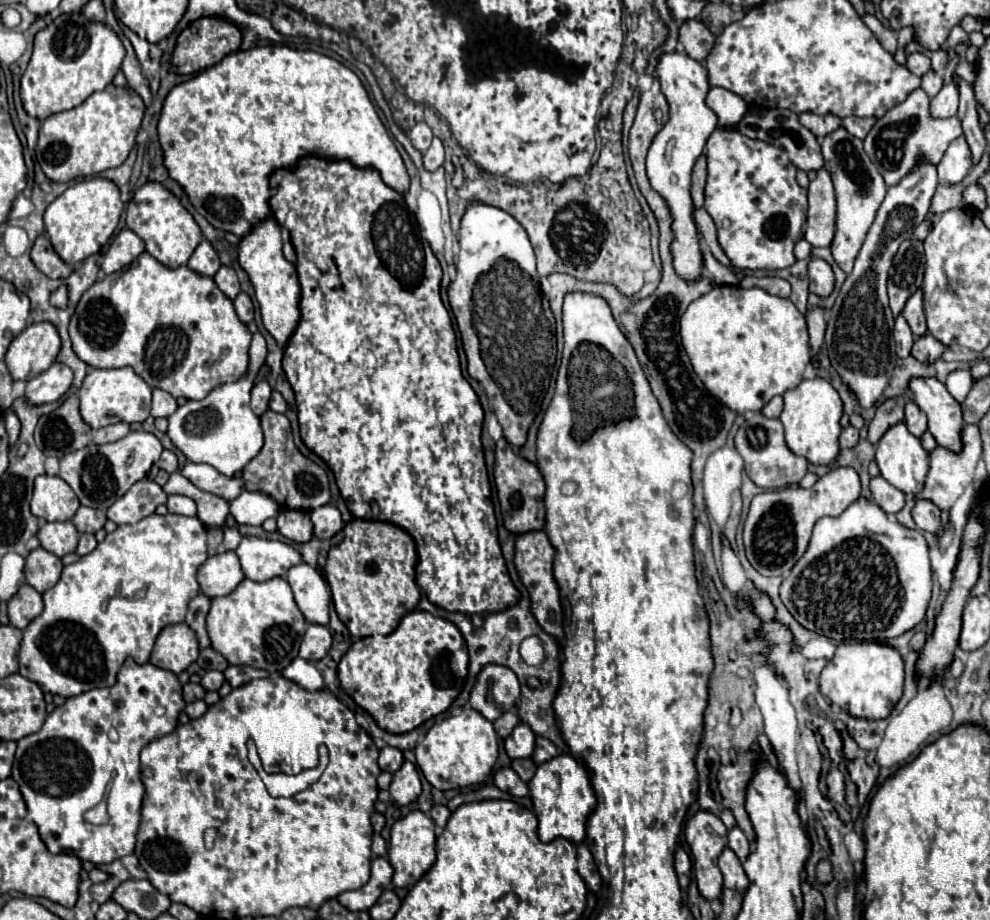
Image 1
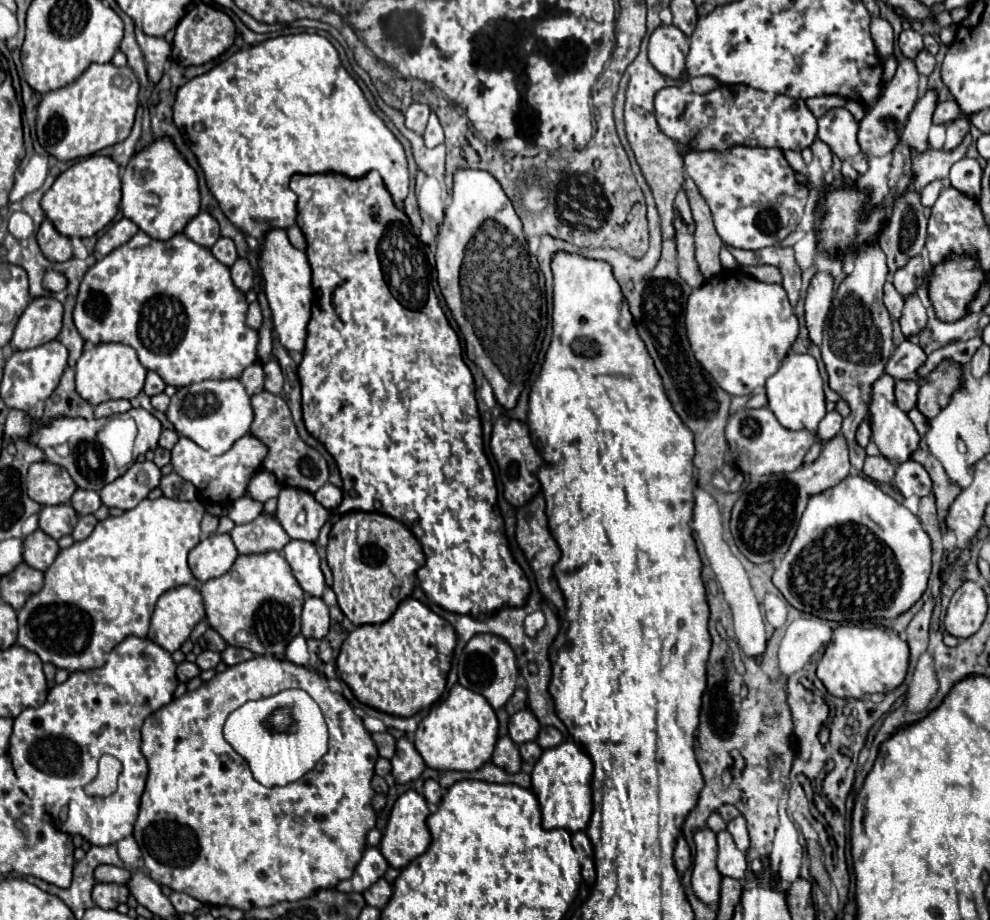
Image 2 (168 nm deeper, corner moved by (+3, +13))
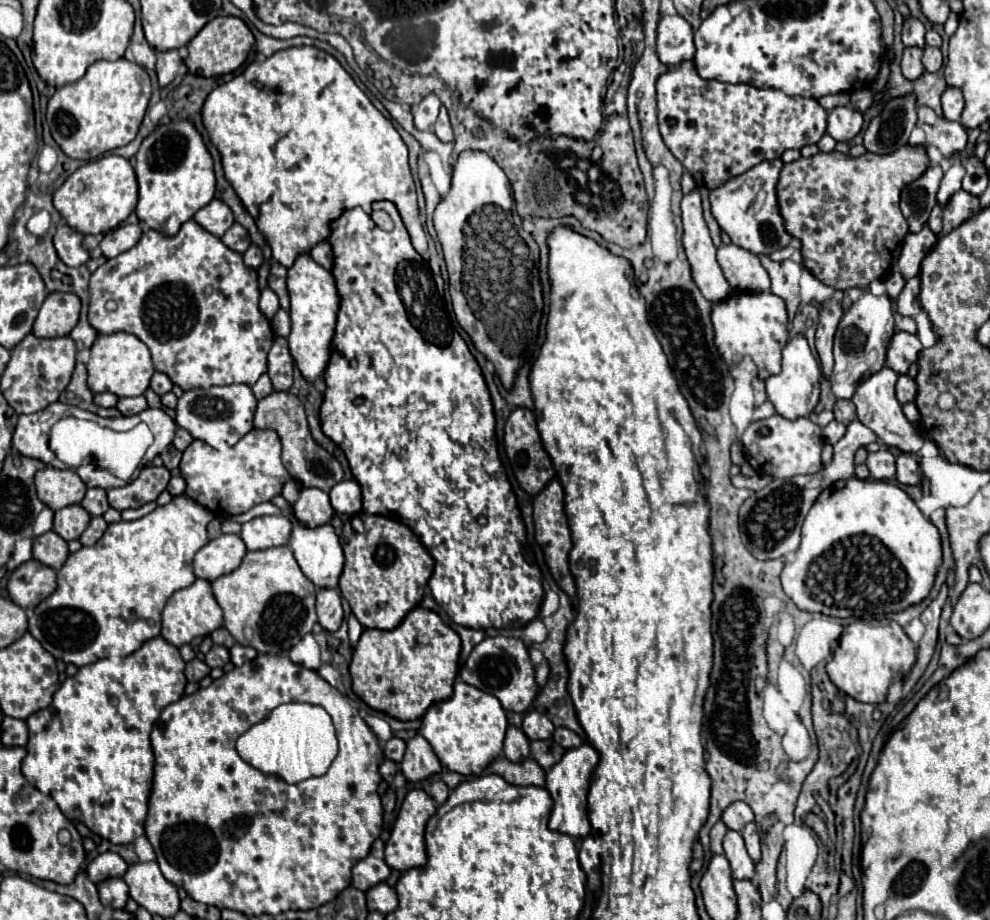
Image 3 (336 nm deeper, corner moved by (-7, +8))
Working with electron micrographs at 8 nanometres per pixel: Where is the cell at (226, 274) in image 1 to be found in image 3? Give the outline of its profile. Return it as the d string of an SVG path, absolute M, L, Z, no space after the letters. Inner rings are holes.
M234 223L234 225L224 233L222 241L224 241L224 245L228 245L230 249L234 249L234 251L238 251L238 253L244 253L244 251L248 249L248 245L250 245L250 235L248 235L248 231L246 231L240 223Z

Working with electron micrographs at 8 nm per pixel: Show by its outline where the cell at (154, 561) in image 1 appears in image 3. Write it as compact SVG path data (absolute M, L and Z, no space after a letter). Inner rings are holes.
M180 495L164 507L156 507L142 519L108 525L96 545L82 547L80 551L68 555L68 561L58 571L58 589L34 609L28 629L48 653L76 667L104 658L113 657L113 661L120 661L126 653L134 653L134 649L140 649L146 641L160 635L160 615L168 597L196 581L192 559L196 551L208 543L206 525L212 519L214 513Z

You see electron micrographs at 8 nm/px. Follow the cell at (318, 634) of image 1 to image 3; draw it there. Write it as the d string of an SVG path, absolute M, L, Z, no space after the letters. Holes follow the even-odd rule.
M320 589L316 595L316 613L318 613L318 623L326 631L336 631L344 617L340 593L336 589Z

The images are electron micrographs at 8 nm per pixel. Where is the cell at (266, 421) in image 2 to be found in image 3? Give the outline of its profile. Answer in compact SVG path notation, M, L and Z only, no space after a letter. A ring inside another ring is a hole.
M274 391L268 397L260 399L258 407L256 407L256 415L254 415L254 427L256 429L274 429L280 435L282 463L284 463L286 471L296 481L300 481L304 487L318 487L328 493L336 483L340 483L344 479L340 461L312 439L308 421L306 421L306 413L304 413L304 405L296 395L292 395L288 391Z

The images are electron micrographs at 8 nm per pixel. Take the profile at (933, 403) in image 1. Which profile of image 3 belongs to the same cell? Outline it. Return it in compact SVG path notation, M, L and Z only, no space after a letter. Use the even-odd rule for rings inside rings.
M896 331L886 351L886 367L902 375L918 359L920 351L922 351L922 343L918 341L916 335L906 333L906 331Z

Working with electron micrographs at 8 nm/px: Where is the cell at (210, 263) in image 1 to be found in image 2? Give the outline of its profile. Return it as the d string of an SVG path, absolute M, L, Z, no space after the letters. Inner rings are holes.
M200 212L186 228L184 228L184 234L200 244L202 248L212 248L218 238L220 238L220 228L218 228L218 222L208 214L208 212Z

